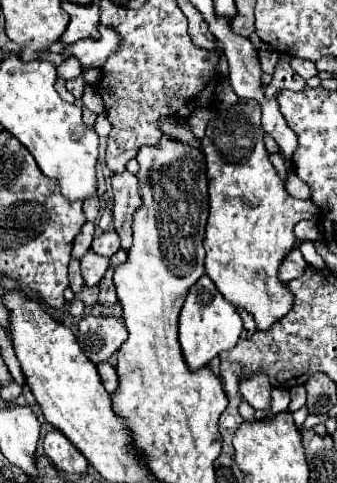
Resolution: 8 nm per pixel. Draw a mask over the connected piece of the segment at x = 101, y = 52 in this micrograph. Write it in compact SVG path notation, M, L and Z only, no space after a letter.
M99 27L99 33L101 33L101 39L95 41L95 39L83 39L83 41L77 41L69 47L65 47L65 51L61 53L61 59L69 59L69 57L75 57L79 63L81 63L81 69L101 69L103 63L107 61L107 57L119 47L119 35L113 31L113 29L107 29L107 27Z

